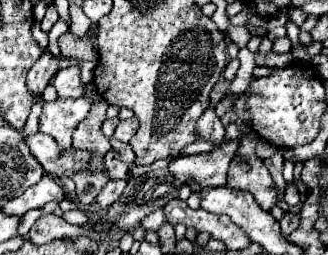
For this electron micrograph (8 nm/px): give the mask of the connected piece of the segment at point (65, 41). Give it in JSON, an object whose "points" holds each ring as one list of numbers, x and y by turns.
{"points":[[98,27,90,29,82,38,75,38,69,31,59,37,58,44,61,57,76,58,84,61,96,62,97,54,92,48,90,37,97,35]]}

